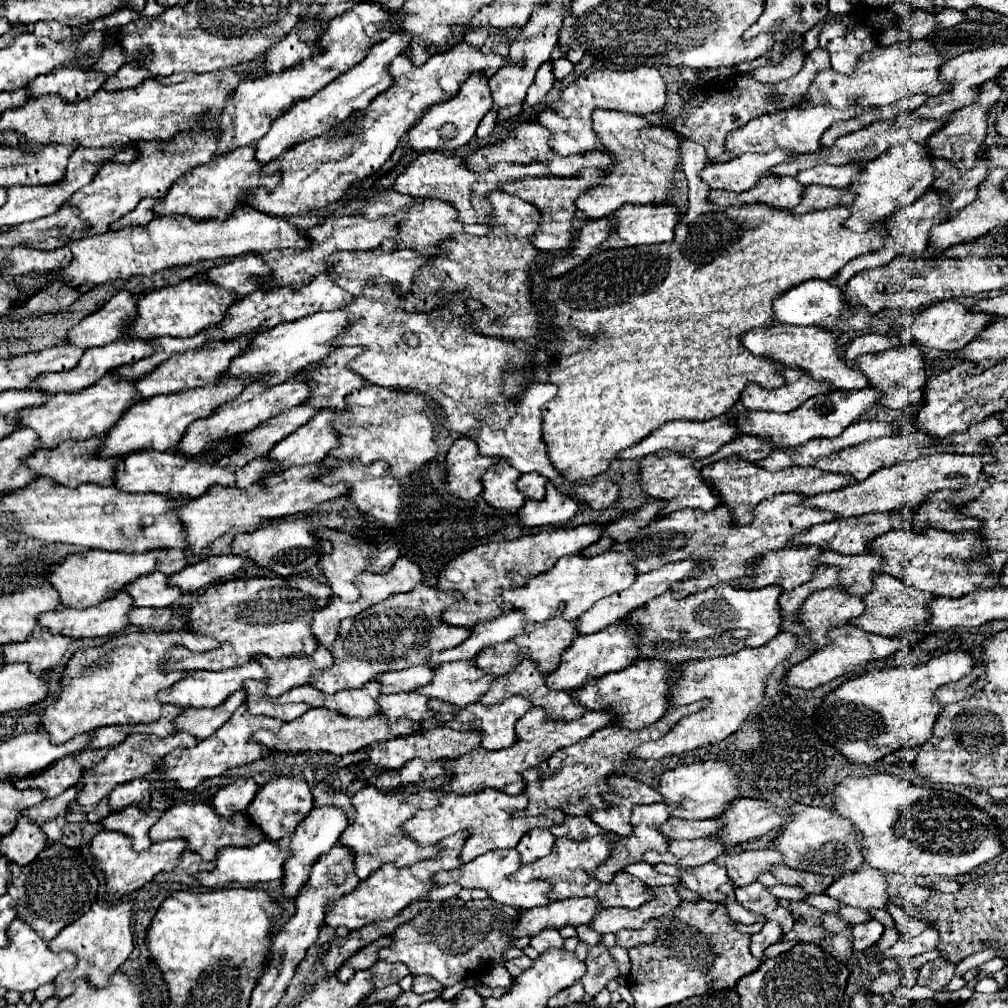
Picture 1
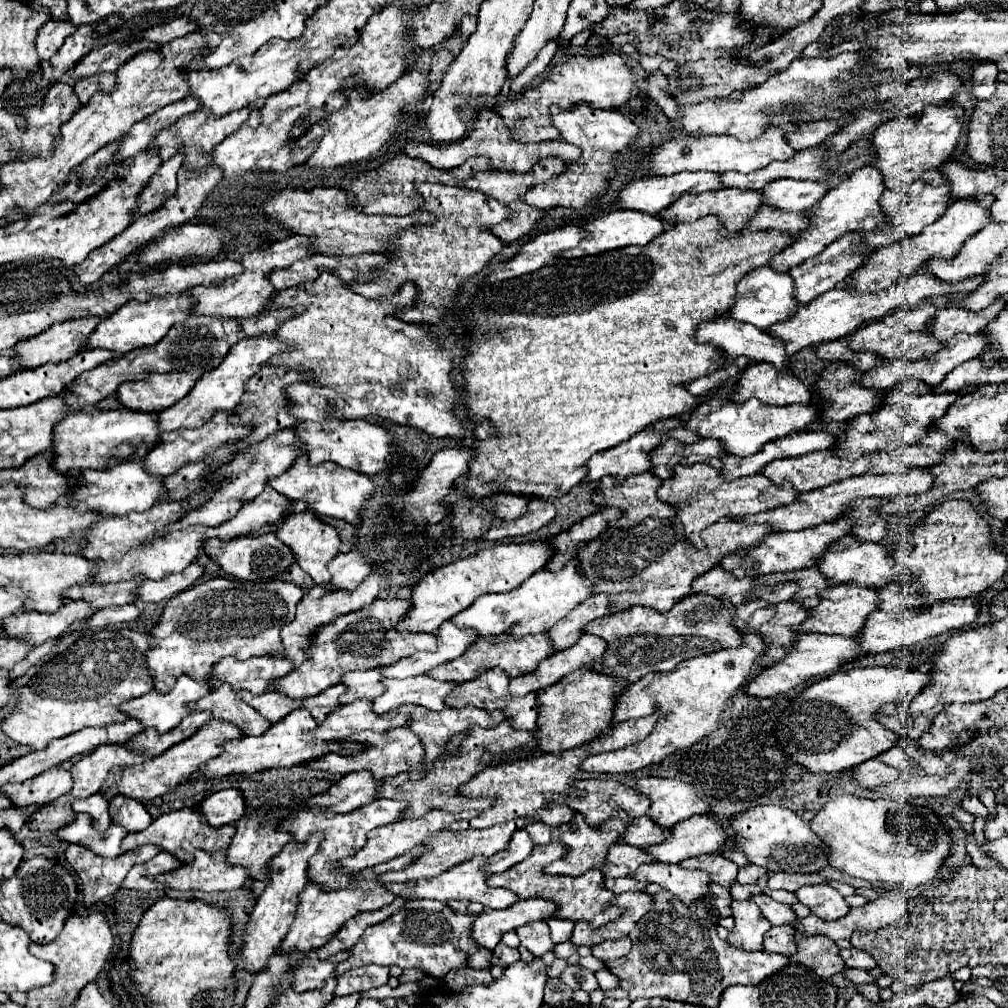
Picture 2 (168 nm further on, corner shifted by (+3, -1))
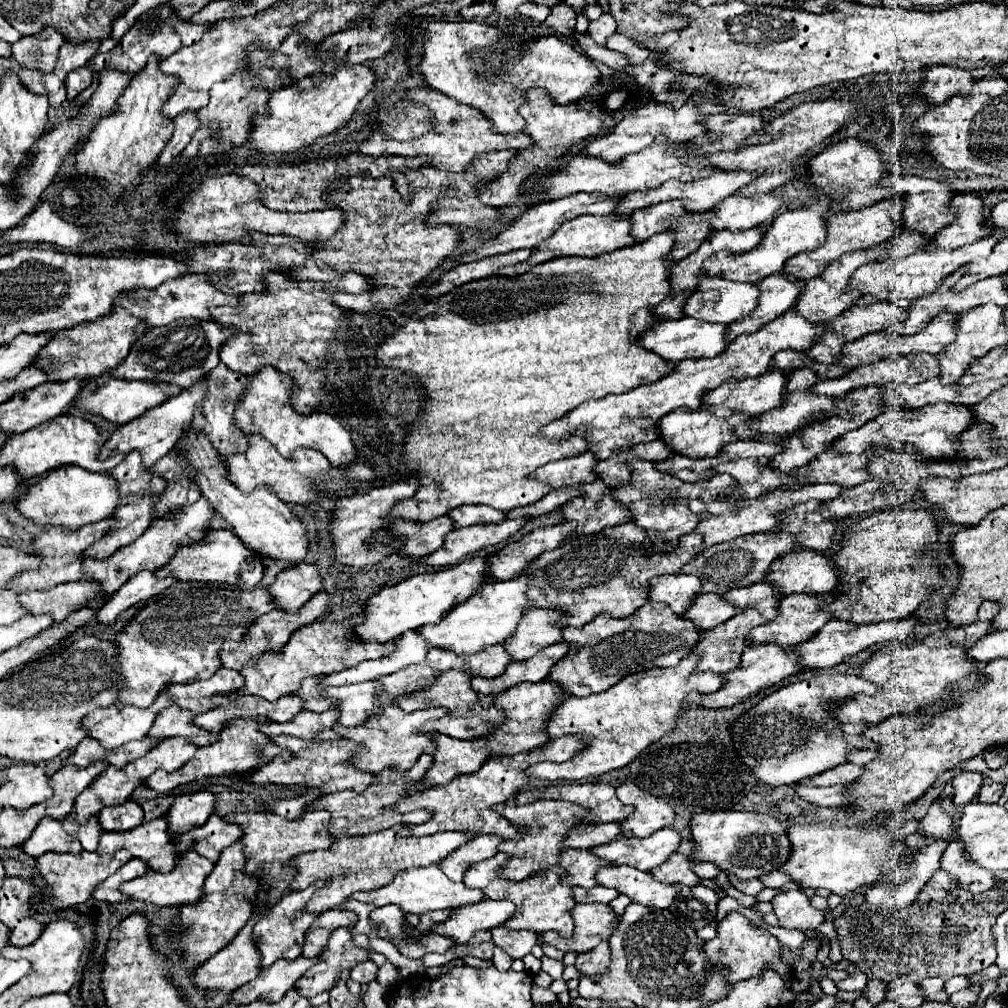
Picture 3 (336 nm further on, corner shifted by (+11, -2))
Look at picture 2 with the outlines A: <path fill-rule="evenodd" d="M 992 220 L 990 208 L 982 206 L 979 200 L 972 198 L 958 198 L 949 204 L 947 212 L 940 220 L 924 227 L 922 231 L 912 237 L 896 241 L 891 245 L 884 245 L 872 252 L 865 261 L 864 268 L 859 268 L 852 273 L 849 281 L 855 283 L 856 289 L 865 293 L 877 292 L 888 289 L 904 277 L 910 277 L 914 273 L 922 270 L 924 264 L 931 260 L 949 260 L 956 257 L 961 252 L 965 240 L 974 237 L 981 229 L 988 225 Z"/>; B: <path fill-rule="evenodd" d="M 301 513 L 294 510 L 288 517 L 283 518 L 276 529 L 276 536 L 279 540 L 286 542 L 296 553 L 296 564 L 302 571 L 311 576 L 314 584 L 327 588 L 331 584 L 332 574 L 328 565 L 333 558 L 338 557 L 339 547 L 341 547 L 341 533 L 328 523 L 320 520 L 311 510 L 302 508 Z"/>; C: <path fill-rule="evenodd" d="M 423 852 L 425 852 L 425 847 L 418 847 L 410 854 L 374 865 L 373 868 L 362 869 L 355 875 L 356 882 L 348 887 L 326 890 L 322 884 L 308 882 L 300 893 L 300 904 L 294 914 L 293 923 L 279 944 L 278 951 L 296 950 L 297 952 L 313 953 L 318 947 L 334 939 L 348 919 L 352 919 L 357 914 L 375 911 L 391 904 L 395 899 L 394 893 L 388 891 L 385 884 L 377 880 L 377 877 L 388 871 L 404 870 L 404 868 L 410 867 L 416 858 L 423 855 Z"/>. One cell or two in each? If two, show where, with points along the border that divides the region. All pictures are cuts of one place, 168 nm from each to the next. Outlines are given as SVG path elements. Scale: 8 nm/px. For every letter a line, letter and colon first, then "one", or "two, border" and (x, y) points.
A: one
B: one
C: one

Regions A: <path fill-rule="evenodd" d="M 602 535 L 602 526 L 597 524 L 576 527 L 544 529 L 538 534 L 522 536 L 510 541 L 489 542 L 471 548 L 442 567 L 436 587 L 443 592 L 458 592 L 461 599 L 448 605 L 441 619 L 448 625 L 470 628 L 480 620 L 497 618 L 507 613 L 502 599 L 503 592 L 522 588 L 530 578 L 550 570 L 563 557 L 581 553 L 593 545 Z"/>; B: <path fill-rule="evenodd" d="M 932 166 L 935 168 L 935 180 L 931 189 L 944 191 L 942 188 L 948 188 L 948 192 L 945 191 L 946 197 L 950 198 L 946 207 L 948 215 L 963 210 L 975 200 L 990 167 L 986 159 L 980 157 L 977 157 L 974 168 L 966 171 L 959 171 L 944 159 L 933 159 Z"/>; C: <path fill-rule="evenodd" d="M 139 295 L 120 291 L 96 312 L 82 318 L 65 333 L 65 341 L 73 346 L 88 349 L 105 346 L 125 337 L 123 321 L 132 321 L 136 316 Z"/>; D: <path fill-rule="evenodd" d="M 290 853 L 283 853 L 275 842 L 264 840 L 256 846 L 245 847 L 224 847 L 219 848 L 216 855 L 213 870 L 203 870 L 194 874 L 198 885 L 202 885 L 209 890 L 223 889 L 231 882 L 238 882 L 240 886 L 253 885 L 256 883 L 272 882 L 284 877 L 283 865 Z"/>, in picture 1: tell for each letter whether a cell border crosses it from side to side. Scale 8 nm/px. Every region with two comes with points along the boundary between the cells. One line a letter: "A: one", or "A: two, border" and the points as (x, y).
A: one
B: one
C: one
D: one

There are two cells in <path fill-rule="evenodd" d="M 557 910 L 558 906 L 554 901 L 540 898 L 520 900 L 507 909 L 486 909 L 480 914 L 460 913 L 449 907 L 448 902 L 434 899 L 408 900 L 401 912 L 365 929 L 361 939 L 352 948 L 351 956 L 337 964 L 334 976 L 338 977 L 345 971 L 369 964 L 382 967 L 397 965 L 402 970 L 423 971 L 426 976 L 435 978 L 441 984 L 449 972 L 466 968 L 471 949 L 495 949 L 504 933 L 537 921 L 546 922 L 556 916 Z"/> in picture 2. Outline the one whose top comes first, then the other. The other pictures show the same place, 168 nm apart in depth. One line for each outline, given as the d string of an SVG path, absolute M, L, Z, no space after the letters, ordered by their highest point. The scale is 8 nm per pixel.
M530 898L520 900L507 909L483 910L473 925L472 938L476 938L480 947L495 949L504 933L515 931L537 921L554 918L558 910L554 901Z
M434 899L408 900L401 912L363 932L361 939L352 948L351 956L337 964L335 977L345 971L358 969L364 965L382 967L401 967L402 970L418 969L426 976L435 978L439 984L448 977L449 972L466 968L469 951L480 948L472 930L478 914L460 913L449 907L448 902Z

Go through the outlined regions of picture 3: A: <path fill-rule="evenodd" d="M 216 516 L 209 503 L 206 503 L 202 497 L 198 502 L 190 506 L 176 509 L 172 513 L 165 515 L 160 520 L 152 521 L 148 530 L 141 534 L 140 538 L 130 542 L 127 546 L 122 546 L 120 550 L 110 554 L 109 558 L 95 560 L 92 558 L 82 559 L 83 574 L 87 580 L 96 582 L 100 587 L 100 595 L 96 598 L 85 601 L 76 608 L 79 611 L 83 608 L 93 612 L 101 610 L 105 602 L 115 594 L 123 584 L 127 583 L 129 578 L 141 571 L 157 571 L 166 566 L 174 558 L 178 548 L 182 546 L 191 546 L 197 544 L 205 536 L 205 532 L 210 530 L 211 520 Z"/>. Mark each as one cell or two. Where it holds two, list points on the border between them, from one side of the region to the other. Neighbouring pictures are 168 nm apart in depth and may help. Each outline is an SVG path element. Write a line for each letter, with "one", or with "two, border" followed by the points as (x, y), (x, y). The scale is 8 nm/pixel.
A: one

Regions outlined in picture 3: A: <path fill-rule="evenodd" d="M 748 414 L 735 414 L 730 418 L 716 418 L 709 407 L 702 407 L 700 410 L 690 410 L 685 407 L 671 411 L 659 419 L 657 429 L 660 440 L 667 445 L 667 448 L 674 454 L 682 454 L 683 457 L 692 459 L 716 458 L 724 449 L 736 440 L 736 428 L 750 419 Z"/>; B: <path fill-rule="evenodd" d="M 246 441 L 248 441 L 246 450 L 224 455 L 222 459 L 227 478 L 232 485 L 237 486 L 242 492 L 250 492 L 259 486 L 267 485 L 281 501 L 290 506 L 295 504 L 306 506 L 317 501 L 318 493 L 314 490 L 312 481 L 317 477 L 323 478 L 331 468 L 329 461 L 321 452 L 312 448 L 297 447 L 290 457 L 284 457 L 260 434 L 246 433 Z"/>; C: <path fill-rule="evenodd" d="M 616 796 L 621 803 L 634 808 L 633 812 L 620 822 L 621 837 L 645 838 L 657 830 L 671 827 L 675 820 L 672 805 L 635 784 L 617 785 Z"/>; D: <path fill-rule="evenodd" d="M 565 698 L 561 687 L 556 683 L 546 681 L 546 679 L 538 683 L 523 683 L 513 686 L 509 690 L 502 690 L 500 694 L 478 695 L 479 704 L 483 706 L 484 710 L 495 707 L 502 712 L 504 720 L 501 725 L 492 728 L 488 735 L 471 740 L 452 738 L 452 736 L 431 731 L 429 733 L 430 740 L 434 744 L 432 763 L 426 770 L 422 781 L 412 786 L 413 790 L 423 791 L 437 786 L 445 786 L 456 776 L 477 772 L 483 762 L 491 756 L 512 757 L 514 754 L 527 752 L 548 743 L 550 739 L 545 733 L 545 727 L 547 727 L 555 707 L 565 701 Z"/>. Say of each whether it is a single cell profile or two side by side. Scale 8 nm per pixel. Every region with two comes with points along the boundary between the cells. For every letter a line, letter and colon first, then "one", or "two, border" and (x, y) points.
A: one
B: one
C: one
D: one

